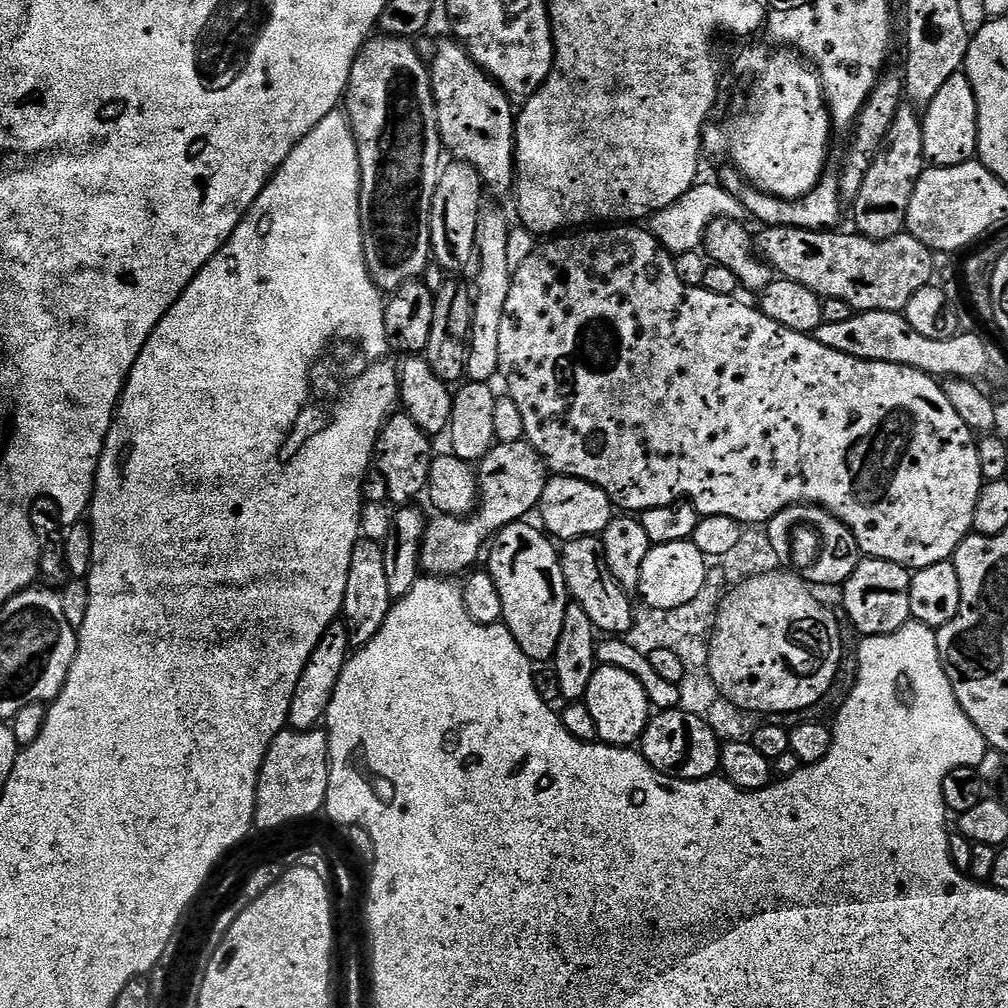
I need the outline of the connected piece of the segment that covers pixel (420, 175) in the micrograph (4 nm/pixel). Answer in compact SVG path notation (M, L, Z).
M373 35L356 56L342 101L360 163L360 229L366 266L377 288L384 294L396 292L406 282L423 277L430 265L432 243L428 211L432 209L436 178L442 167L442 145L436 129L430 68L412 44L415 43L403 36Z

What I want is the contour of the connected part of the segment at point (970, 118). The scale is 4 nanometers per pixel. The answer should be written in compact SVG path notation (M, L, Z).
M963 71L953 74L926 105L924 122L924 159L931 167L949 168L964 164L976 156L978 142L978 106L974 90Z

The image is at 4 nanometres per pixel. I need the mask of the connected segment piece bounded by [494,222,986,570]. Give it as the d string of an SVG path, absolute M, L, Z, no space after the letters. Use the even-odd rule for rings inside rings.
M620 222L615 226L588 226L583 230L572 230L567 234L556 234L545 244L540 244L520 265L516 268L516 273L512 276L512 281L508 284L508 293L503 293L502 303L498 308L498 319L494 324L494 349L496 352L496 367L499 379L504 379L507 395L511 396L514 406L518 406L518 411L522 416L522 426L524 427L524 440L532 445L532 449L539 454L544 461L547 471L558 476L569 476L590 482L598 486L609 498L617 509L628 514L639 514L657 508L658 506L670 506L671 504L683 501L687 498L696 505L696 511L701 517L725 516L734 518L739 524L751 526L751 524L767 525L769 520L774 519L782 510L793 508L796 504L814 504L818 508L824 508L832 516L837 516L854 534L858 542L861 553L865 557L874 560L885 560L886 562L898 562L898 566L909 570L934 566L938 562L946 562L955 557L958 546L973 531L974 506L978 502L978 494L984 487L986 481L982 474L982 466L978 466L978 450L976 449L978 440L962 422L962 417L954 411L954 406L950 406L950 398L946 398L941 381L935 376L928 376L925 372L920 372L917 368L902 366L901 364L891 364L890 362L874 362L873 360L863 360L854 358L850 354L842 354L838 350L830 350L830 346L822 346L815 335L790 330L774 318L770 318L766 313L761 312L759 307L743 304L736 296L719 296L705 288L691 288L678 278L676 273L676 261L673 253L667 252L665 248L656 241L647 227L637 226L632 222Z

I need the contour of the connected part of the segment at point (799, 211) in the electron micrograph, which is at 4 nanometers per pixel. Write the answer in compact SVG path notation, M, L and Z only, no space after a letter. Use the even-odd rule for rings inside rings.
M732 166L726 168L725 172L718 177L719 183L727 192L734 194L738 202L742 202L744 211L749 217L753 216L754 219L761 220L761 225L769 228L801 228L815 232L836 230L841 227L840 219L844 216L846 204L841 197L840 176L836 172L825 171L818 184L804 197L797 200L784 200L749 183L736 168Z

